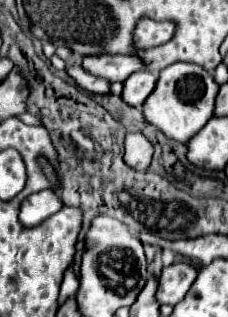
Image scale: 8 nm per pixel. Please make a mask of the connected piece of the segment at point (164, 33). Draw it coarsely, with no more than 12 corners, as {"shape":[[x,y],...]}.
{"shape":[[142,17],[132,33],[134,49],[150,49],[174,37],[176,23]]}

